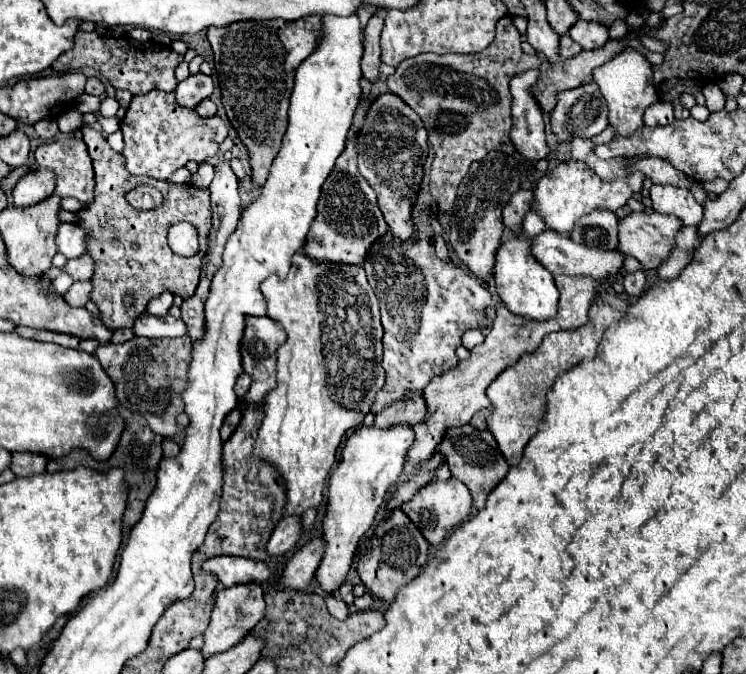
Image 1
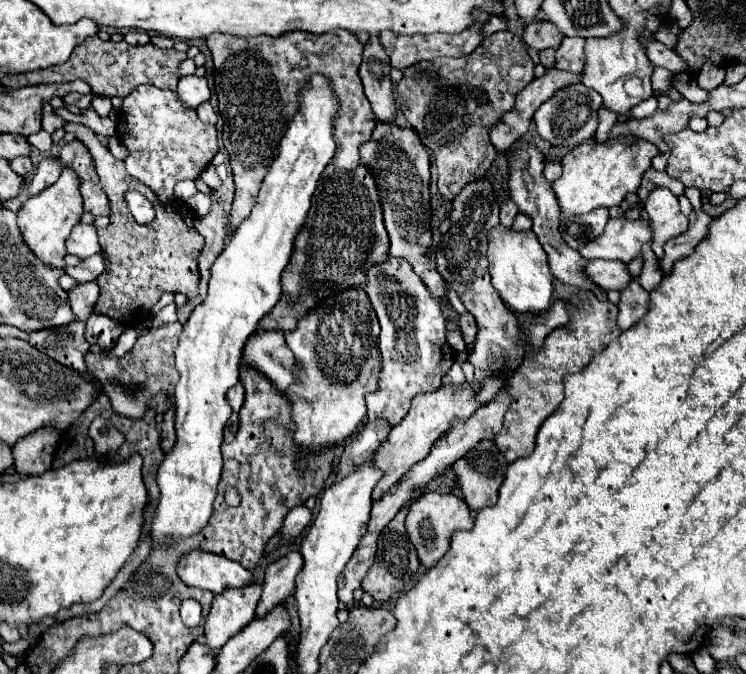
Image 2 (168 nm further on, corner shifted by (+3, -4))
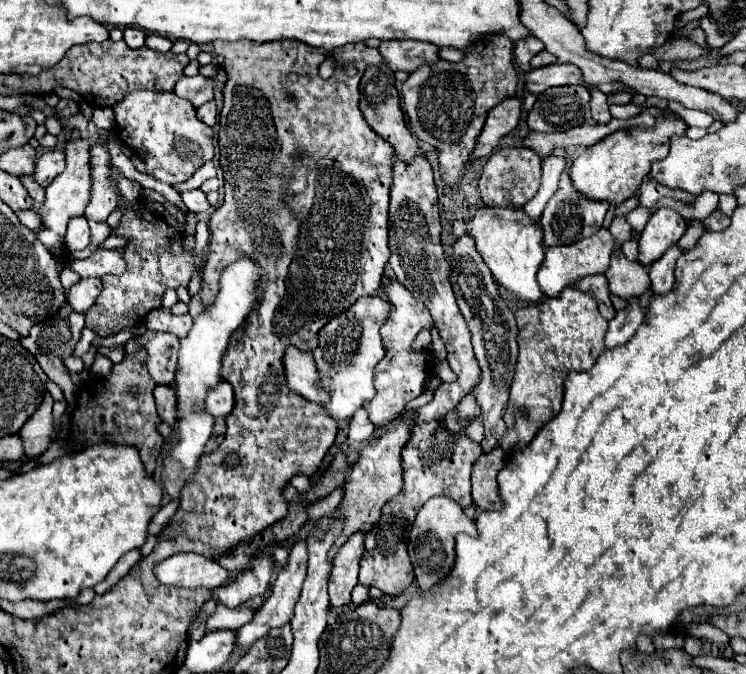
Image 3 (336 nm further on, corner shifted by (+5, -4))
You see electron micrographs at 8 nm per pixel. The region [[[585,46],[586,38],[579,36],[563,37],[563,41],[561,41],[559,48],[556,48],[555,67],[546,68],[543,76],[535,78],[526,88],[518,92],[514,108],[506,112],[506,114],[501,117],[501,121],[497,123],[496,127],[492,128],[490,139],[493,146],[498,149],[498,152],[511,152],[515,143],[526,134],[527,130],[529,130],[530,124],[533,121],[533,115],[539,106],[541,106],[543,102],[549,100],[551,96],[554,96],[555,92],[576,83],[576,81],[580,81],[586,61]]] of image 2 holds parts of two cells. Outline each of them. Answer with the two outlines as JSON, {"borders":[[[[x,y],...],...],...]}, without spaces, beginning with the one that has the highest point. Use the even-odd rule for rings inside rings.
{"borders":[[[[563,37],[559,48],[556,48],[555,68],[582,75],[586,61],[585,46],[586,38]]],[[[555,67],[546,68],[543,76],[535,78],[526,88],[518,92],[514,108],[501,117],[501,121],[497,123],[496,127],[492,128],[492,132],[490,133],[492,144],[498,149],[498,152],[511,152],[515,143],[529,130],[530,124],[533,121],[533,115],[539,106],[549,100],[551,96],[554,96],[555,92],[576,83],[576,81],[580,81],[581,77],[582,75],[573,71],[563,71]]]]}

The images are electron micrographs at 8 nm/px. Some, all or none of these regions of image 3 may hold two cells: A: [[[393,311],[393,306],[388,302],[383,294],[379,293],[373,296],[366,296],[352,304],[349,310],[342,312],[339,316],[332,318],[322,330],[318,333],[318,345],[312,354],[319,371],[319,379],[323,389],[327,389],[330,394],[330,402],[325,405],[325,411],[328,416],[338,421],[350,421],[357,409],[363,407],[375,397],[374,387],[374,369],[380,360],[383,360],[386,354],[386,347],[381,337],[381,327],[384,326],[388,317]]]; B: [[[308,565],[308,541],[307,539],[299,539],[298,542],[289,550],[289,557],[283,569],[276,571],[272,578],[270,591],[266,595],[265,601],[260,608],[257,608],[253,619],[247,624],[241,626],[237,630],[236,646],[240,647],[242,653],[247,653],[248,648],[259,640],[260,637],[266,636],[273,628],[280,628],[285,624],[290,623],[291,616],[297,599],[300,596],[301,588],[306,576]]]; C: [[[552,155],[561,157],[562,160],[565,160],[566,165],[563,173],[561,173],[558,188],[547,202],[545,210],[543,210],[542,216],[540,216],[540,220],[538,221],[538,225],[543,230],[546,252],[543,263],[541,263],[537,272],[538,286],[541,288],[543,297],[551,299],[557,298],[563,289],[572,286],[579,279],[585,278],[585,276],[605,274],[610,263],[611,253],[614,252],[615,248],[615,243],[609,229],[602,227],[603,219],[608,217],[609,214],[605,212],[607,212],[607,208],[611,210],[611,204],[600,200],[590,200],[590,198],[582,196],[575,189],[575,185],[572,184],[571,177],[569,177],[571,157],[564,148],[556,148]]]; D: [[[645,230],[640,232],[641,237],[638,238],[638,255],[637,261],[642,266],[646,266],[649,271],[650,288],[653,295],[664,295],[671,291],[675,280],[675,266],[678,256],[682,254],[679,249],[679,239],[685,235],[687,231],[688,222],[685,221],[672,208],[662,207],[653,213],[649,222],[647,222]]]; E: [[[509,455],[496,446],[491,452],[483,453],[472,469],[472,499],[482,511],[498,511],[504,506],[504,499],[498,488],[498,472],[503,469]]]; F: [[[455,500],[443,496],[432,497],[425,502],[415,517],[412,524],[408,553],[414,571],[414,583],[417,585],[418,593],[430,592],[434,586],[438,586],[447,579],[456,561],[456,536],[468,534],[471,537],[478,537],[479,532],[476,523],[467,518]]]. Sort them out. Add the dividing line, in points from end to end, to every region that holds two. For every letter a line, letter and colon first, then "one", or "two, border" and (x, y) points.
A: one
B: one
C: two, border (601, 227), (591, 235), (573, 243), (557, 244), (545, 248)
D: two, border (677, 244), (675, 243), (668, 248), (648, 268)
E: one
F: one

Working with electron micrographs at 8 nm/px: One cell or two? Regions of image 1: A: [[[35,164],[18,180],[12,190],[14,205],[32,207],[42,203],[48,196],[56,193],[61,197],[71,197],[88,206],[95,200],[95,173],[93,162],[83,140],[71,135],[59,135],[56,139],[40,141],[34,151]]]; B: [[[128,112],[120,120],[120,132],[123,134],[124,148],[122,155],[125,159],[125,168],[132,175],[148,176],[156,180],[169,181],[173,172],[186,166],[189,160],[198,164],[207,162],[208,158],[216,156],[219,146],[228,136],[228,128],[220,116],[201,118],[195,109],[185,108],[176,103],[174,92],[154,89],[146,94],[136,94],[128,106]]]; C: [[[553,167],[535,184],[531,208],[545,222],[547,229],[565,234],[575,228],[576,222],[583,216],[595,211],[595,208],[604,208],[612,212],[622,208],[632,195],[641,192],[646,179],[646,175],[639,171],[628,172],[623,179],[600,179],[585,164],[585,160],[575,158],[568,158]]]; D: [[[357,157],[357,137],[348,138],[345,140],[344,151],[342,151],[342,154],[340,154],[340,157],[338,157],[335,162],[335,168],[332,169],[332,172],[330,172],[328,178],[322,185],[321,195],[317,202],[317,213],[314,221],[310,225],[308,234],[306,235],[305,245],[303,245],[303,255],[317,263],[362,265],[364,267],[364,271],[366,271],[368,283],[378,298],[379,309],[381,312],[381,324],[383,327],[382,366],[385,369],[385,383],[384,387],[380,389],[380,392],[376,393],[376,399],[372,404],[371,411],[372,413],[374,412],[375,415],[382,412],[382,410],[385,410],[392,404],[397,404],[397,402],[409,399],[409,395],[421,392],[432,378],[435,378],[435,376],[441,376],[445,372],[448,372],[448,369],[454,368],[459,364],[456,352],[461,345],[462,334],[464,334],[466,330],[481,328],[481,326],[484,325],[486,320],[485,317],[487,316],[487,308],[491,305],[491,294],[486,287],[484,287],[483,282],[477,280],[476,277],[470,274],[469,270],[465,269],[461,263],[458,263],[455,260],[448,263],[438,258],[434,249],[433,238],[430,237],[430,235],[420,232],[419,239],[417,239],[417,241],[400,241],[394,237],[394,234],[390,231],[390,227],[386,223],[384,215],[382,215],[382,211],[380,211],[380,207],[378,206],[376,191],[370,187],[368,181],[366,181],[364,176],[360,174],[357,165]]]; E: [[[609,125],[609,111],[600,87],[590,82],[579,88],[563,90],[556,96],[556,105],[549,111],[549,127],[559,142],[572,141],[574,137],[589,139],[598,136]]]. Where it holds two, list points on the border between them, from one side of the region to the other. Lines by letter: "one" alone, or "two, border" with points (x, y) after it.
A: two, border (31, 170), (50, 170), (55, 176), (55, 192)
B: one
C: one
D: two, border (389, 231), (371, 244), (362, 264)
E: one

